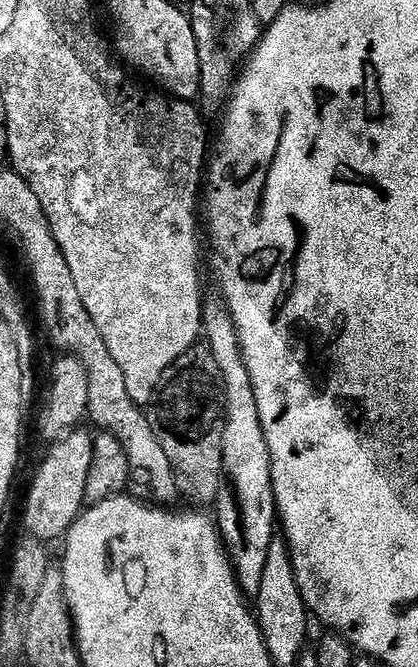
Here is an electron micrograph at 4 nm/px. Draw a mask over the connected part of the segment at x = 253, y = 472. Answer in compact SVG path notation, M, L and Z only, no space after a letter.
M205 299L202 304L202 340L214 354L214 362L218 362L224 383L222 462L226 486L221 487L216 496L214 519L220 529L220 541L228 552L228 560L236 571L236 581L240 583L245 597L255 598L262 582L262 569L266 566L266 553L270 550L270 542L278 534L270 446L266 446L262 418L258 418L258 402L254 399L254 386L250 386L250 370L246 370L234 318L223 299L215 299Z

